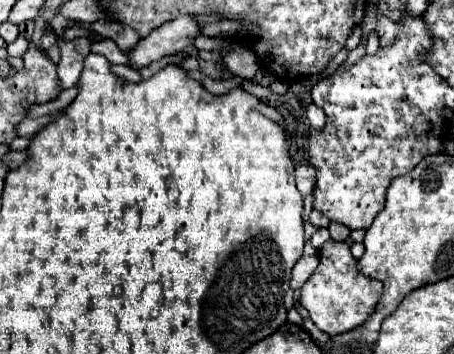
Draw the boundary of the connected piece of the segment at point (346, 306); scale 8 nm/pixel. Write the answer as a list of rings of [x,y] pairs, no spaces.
[[[328,240],[320,248],[320,264],[304,284],[300,302],[310,312],[312,322],[322,332],[336,336],[364,324],[368,316],[374,314],[374,308],[382,296],[382,290],[384,290],[384,284],[380,280],[372,280],[358,272],[356,258],[352,256],[350,246],[346,242]]]

